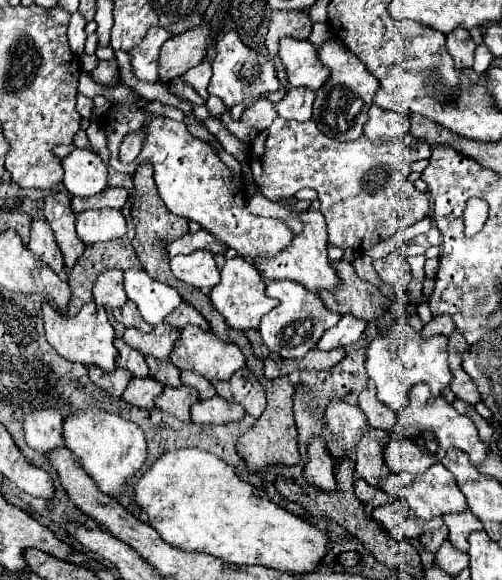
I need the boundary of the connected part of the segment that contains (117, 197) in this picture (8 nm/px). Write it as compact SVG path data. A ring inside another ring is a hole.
M105 187L101 193L93 195L93 197L73 197L73 211L81 213L83 209L103 209L103 207L115 207L121 209L129 199L127 189L123 187Z

